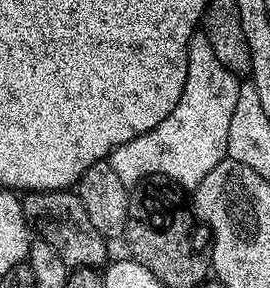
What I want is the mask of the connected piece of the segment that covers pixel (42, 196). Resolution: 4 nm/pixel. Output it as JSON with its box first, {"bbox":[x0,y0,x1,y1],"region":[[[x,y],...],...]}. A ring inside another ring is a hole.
{"bbox":[23,190,109,269],"region":[[[72,190],[59,192],[29,192],[23,197],[24,217],[34,229],[35,235],[56,248],[69,269],[103,269],[109,263],[109,241],[90,222],[86,206],[82,206],[79,195]]]}

